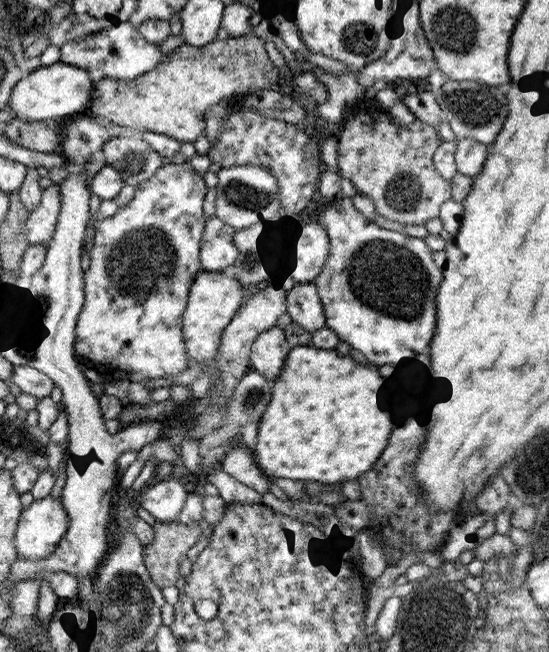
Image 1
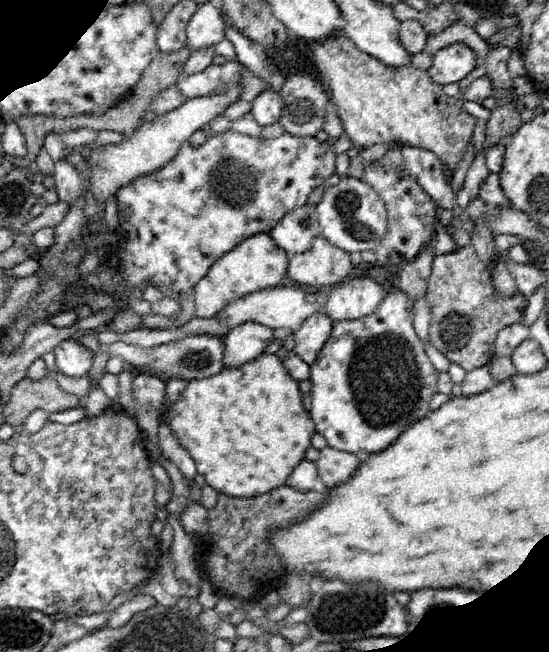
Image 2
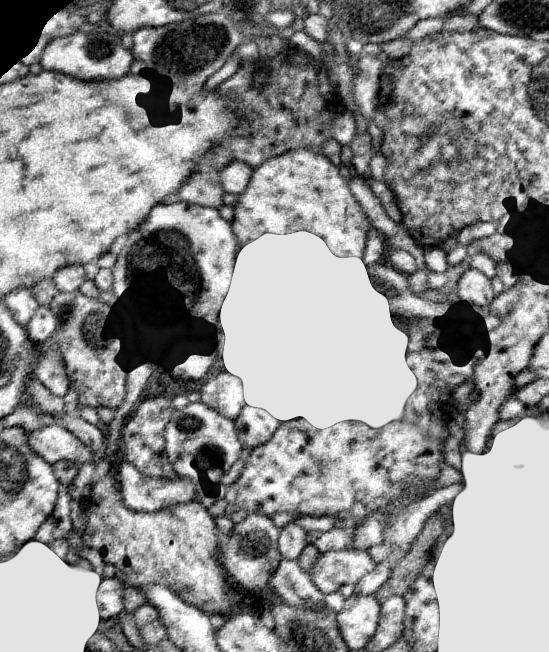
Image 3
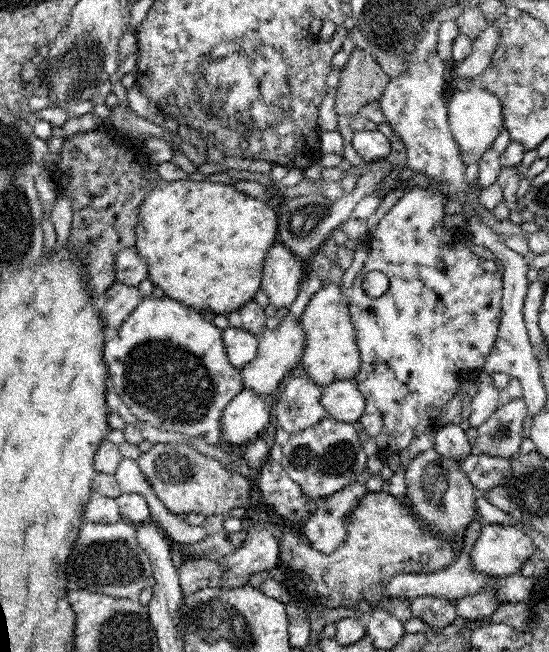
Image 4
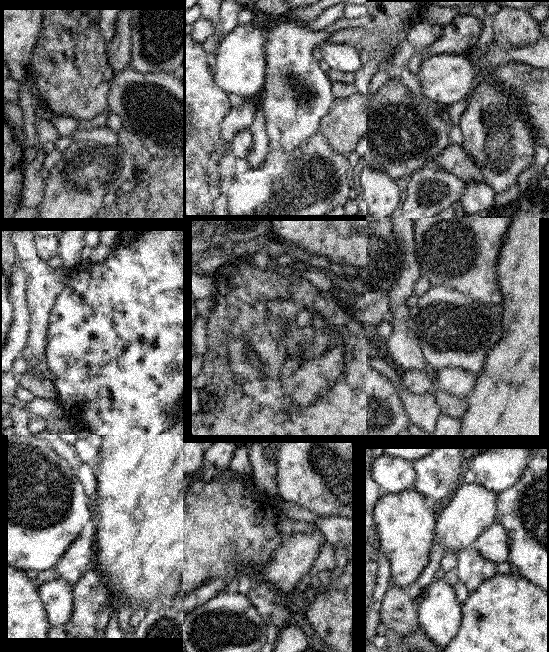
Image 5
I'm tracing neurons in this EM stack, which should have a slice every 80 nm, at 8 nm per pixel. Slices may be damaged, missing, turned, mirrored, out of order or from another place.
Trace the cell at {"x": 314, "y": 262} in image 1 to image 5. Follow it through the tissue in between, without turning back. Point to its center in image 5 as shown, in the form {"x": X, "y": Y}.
{"x": 500, "y": 468}

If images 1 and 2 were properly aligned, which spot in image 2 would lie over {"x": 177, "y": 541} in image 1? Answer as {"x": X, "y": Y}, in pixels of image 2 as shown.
{"x": 50, "y": 399}

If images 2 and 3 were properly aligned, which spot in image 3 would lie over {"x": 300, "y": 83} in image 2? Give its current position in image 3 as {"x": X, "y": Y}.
{"x": 259, "y": 570}

